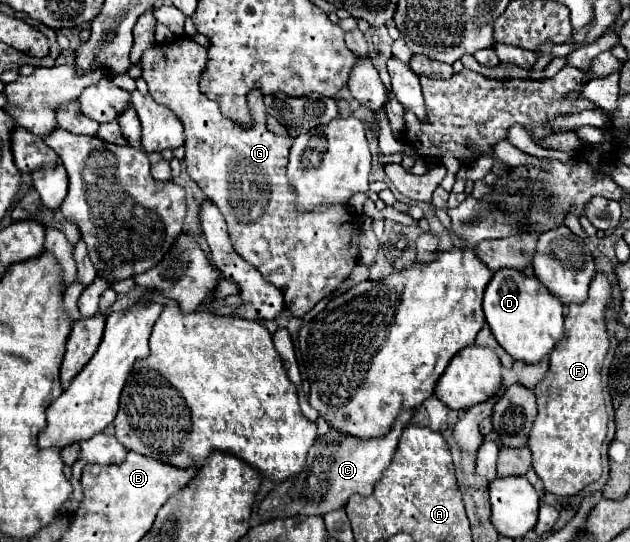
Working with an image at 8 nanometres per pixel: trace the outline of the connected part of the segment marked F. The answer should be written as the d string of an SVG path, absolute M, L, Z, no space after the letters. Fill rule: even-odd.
M596 274L590 282L588 298L566 308L564 336L550 354L546 378L534 386L538 416L526 446L532 452L532 468L544 482L544 488L558 496L574 496L602 474L600 448L606 438L608 414L600 386L600 368L610 346L604 322L608 302L610 282L604 274Z

